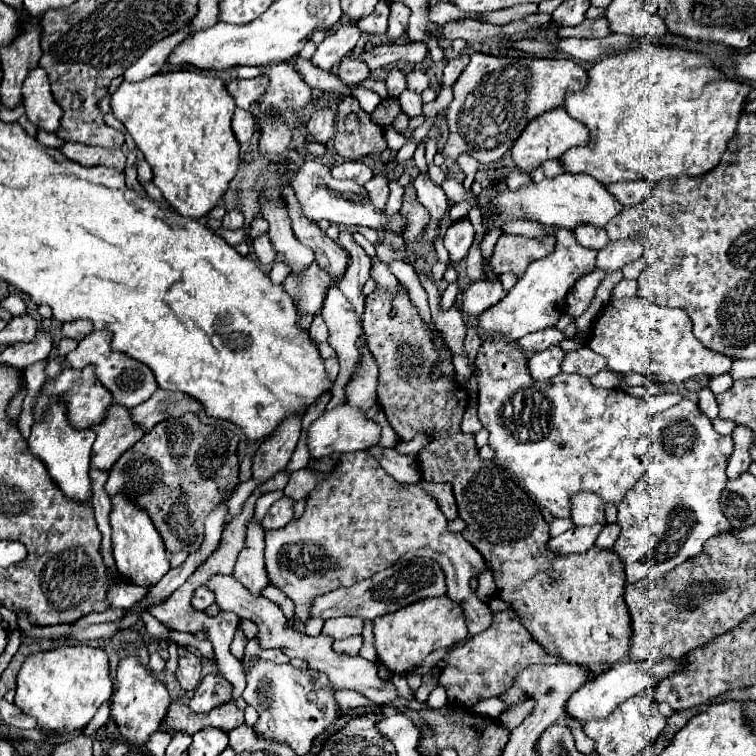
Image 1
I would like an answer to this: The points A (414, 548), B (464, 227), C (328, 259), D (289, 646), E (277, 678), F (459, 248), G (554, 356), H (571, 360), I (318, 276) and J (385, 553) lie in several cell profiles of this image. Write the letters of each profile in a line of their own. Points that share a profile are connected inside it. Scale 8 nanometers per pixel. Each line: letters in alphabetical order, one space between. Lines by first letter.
A J
B F
C
D
E
G
H
I

